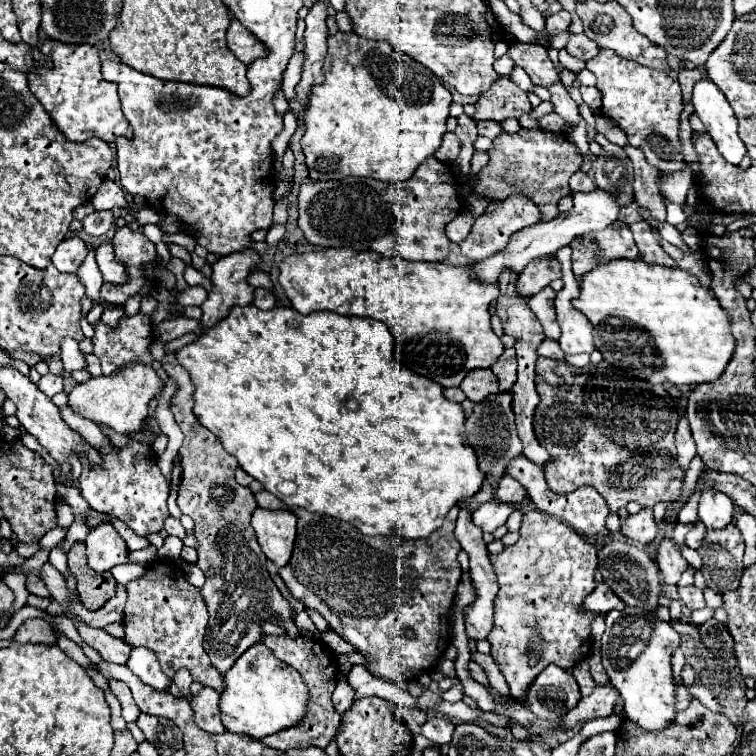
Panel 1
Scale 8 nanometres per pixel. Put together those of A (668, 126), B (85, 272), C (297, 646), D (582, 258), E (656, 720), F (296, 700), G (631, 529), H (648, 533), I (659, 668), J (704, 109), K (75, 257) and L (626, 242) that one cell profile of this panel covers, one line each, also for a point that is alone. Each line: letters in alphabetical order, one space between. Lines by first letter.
A
B
C
D L
E I
F
G H
J
K

